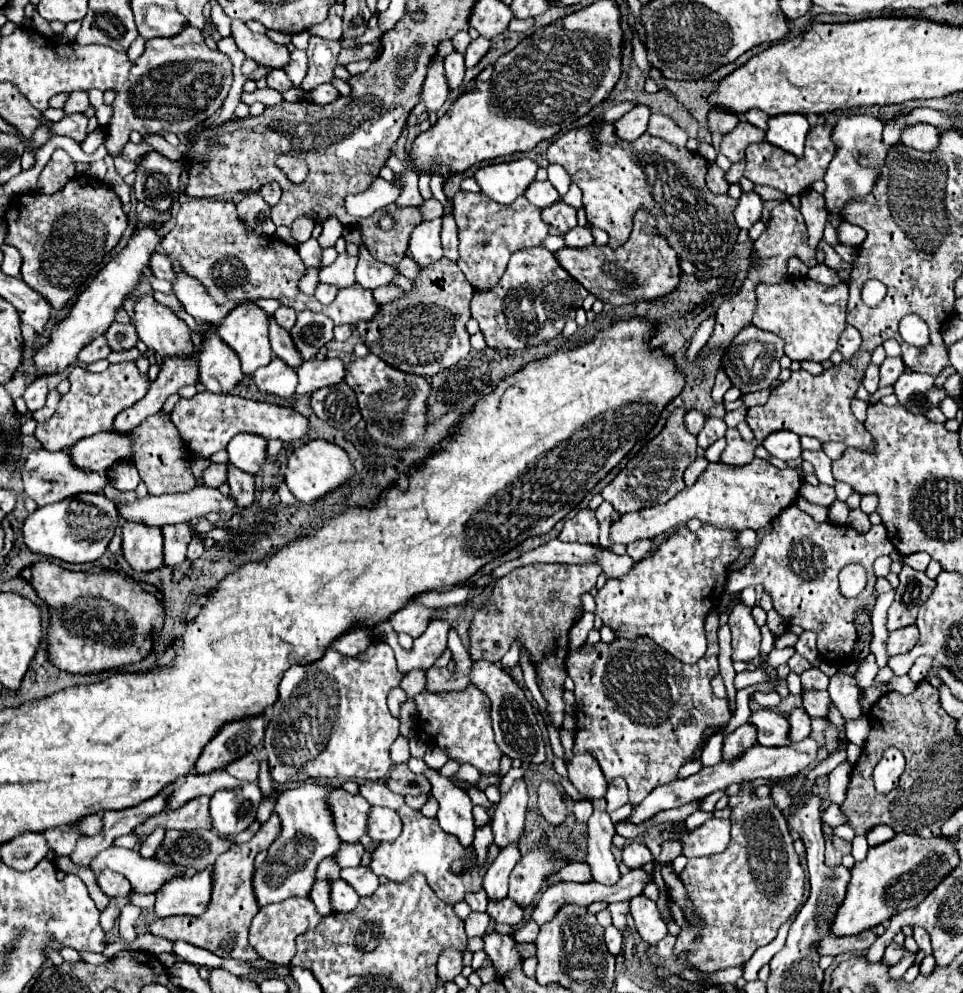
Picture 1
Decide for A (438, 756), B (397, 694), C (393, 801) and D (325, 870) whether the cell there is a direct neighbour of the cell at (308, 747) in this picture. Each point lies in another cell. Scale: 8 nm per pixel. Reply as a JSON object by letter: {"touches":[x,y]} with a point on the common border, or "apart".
{"A":"apart","B":{"touches":[388,706]},"C":{"touches":[372,780]},"D":"apart"}

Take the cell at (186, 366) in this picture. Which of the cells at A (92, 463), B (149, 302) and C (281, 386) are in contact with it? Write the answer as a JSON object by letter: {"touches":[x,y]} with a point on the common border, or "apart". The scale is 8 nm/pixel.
{"A":{"touches":[118,434]},"B":{"touches":[180,354]},"C":"apart"}

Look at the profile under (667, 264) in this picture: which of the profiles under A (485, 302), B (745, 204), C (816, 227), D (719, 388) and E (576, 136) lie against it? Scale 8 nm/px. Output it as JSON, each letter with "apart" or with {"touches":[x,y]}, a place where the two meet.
{"A":{"touches":[569,273]},"B":"apart","C":"apart","D":"apart","E":{"touches":[656,227]}}

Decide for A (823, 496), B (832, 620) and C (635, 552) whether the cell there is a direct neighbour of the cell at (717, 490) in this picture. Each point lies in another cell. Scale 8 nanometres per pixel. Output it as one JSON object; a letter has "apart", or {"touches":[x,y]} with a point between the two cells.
{"A":{"touches":[797,489]},"B":{"touches":[780,512]},"C":{"touches":[640,539]}}

